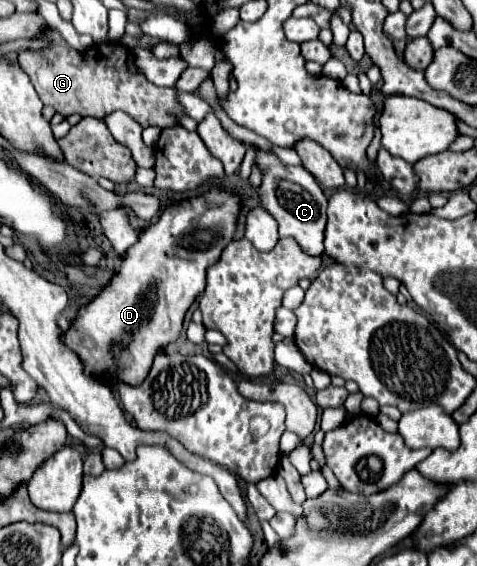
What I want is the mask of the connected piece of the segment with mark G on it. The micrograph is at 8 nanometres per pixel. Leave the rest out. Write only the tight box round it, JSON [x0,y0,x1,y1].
[19,29,183,127]

